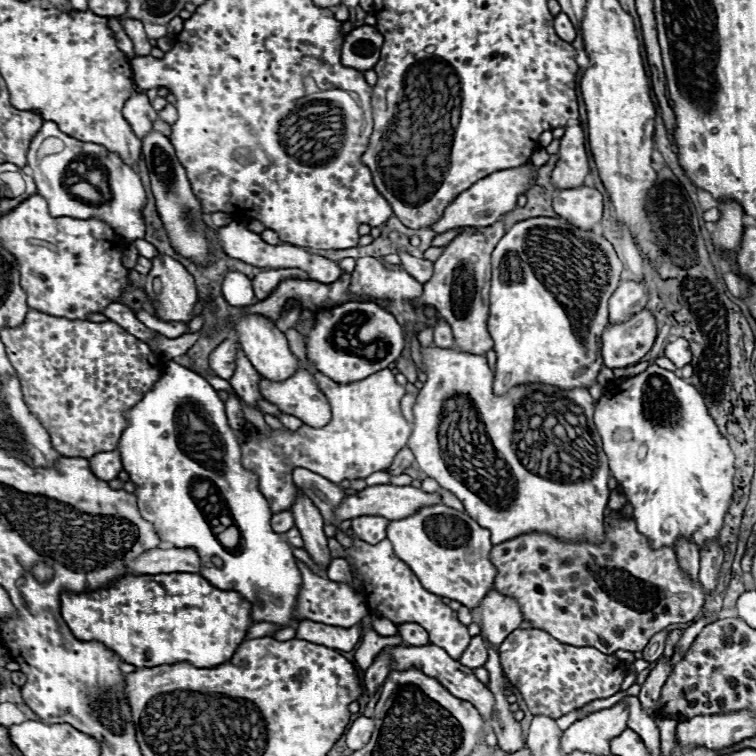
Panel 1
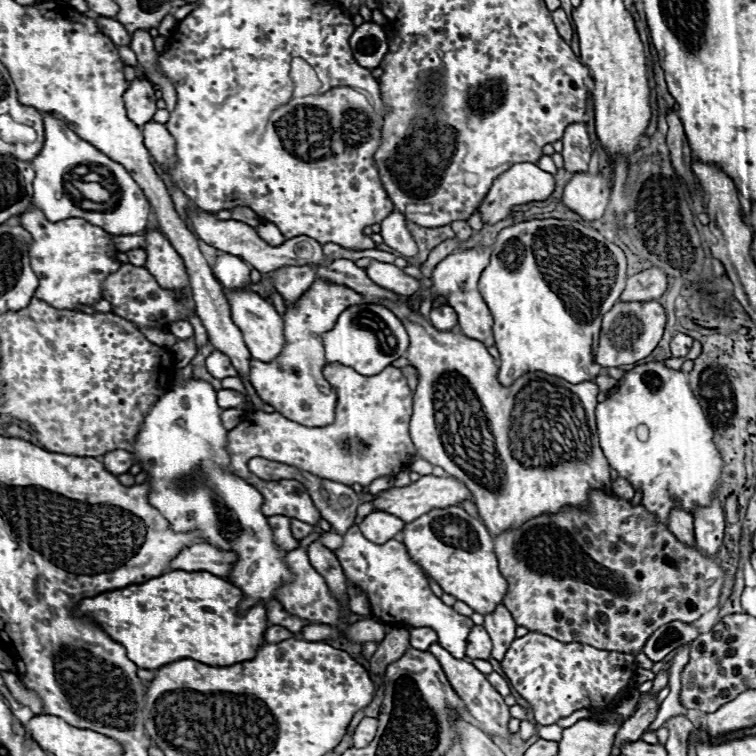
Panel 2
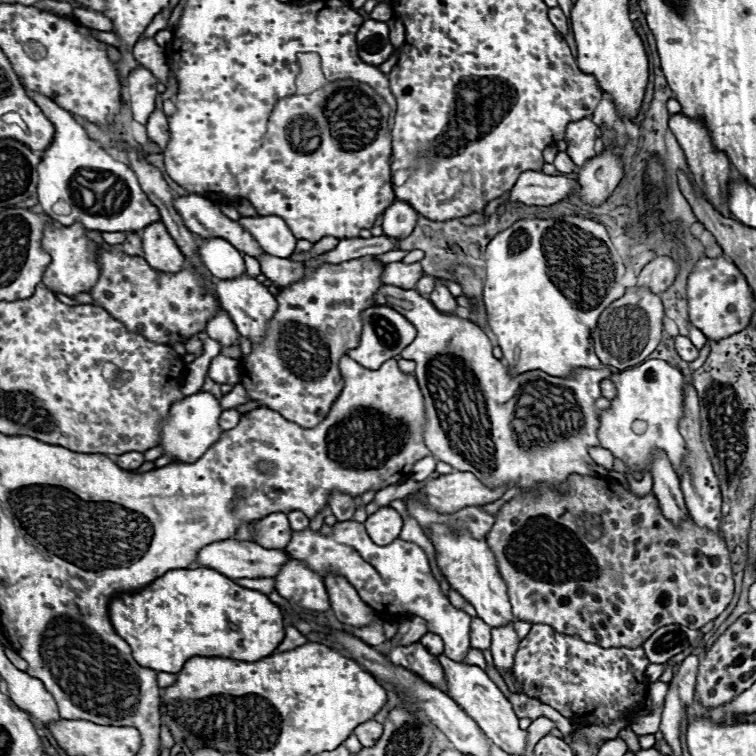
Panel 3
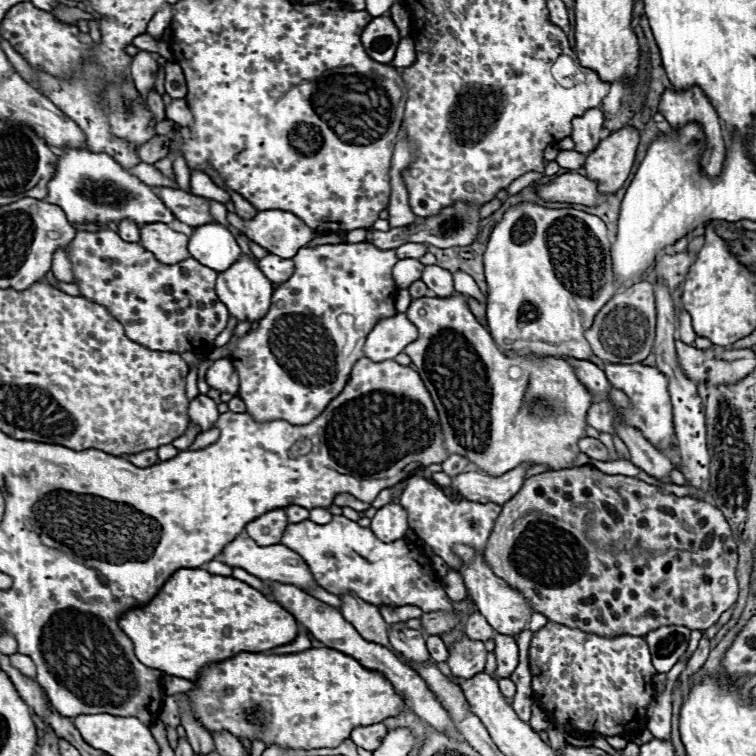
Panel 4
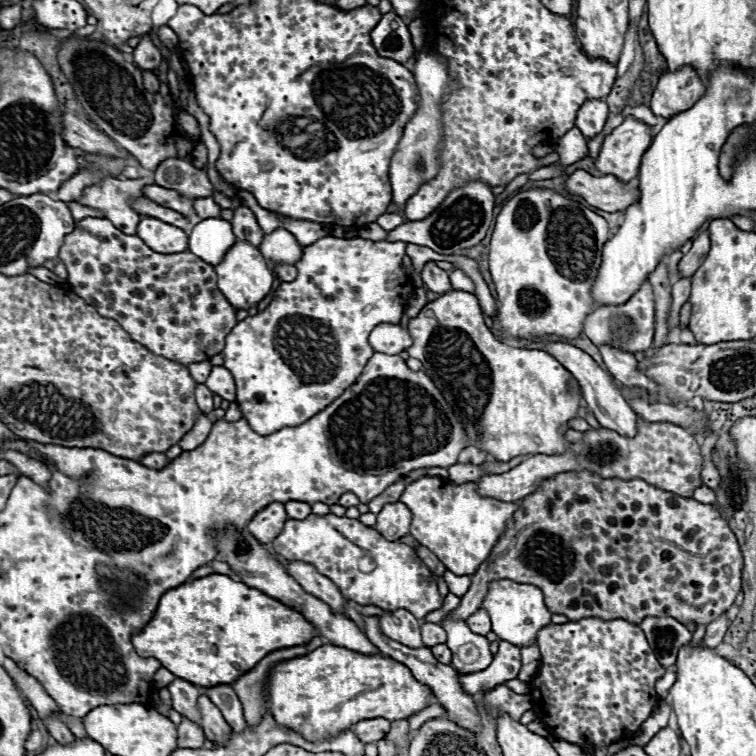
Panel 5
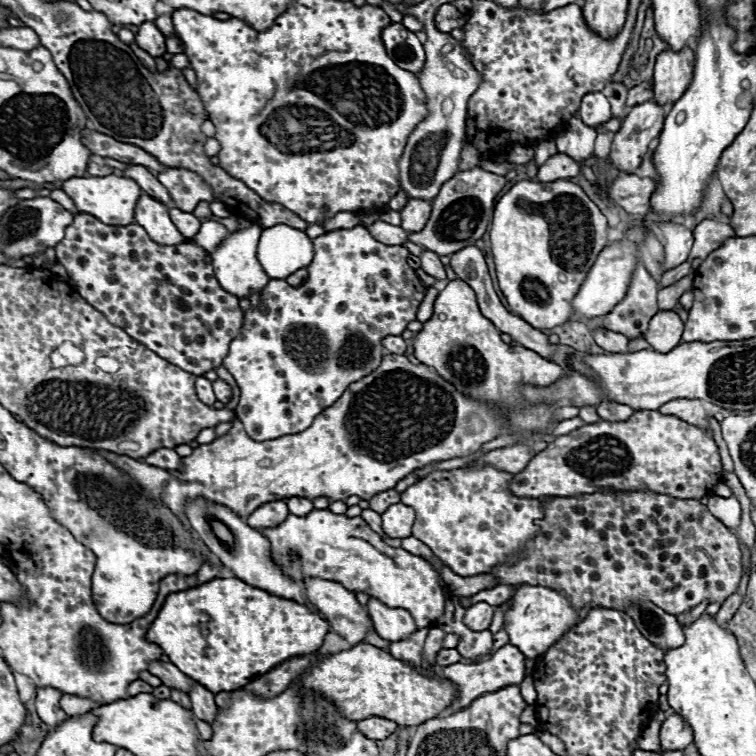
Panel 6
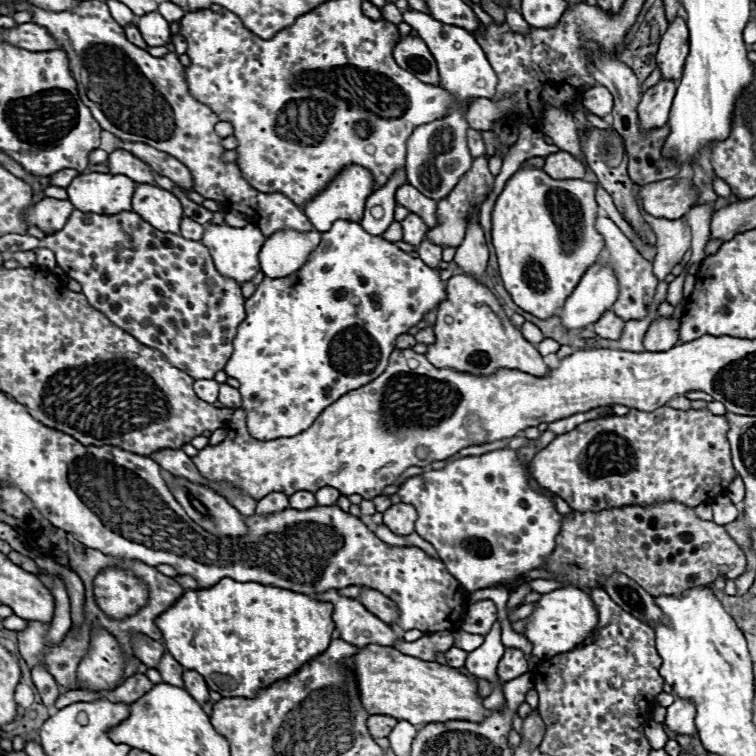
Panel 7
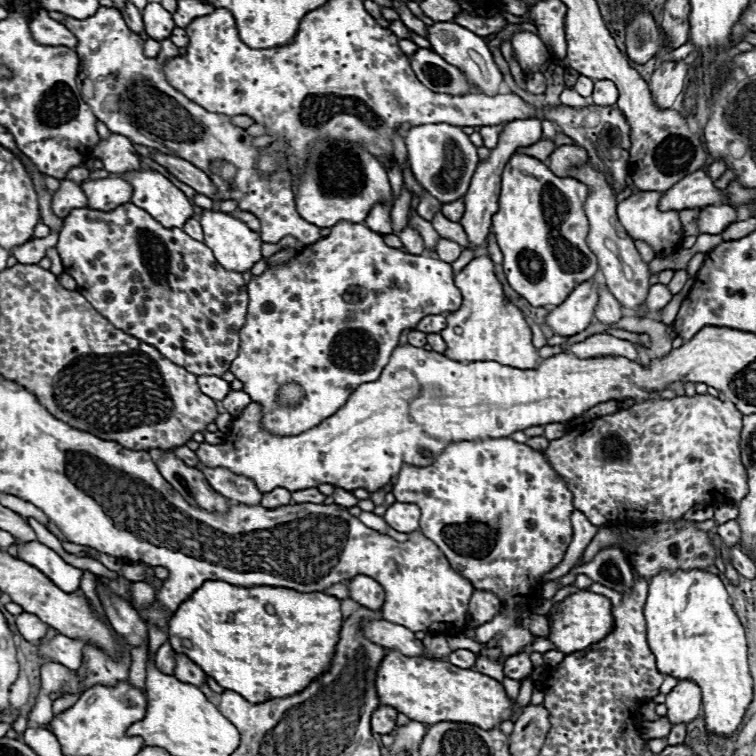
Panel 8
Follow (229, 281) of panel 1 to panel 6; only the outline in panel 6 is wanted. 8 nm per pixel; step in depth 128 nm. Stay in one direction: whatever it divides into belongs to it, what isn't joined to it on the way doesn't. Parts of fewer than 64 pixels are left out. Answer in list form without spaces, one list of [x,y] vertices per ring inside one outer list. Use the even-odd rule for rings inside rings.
[[[206,220],[202,222],[198,234],[192,238],[198,246],[202,246],[206,252],[214,252],[216,244],[220,244],[224,240],[224,236],[228,236],[230,232],[226,230],[226,226],[222,226],[220,222],[214,220]]]

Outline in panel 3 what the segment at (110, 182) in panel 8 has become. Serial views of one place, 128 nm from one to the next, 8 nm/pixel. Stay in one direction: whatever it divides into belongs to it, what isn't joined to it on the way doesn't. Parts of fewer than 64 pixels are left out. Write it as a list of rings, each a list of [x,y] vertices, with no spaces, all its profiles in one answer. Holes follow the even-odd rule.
[[[130,232],[128,236],[126,236],[126,240],[124,240],[124,244],[120,244],[122,246],[122,250],[126,252],[126,254],[132,254],[132,256],[142,256],[144,252],[142,252],[142,242],[140,242],[140,236],[136,234],[136,232]]]

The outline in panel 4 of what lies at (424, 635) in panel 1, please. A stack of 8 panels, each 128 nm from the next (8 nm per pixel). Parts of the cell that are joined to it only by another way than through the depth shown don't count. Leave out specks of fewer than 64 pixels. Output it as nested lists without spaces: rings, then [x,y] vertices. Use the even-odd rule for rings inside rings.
[[[428,636],[426,638],[426,646],[428,646],[428,652],[430,652],[434,662],[444,662],[448,658],[448,648],[442,642],[440,636]]]

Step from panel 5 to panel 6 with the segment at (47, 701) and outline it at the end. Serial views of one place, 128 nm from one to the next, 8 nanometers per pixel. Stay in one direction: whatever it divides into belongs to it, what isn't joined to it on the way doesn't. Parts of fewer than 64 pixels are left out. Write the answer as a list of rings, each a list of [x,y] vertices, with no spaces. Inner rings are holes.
[[[65,694],[60,699],[59,706],[68,715],[73,716],[90,712],[90,710],[98,708],[100,704],[96,704],[94,700],[81,698],[76,695]]]

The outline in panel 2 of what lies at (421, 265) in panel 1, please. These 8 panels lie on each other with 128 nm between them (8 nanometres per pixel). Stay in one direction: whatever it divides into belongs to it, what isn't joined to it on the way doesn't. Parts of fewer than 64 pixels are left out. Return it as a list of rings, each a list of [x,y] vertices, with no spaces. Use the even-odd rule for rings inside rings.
[[[392,212],[382,220],[382,238],[384,244],[390,248],[398,250],[404,258],[416,258],[416,242],[412,240],[408,226],[406,226],[406,216],[402,212]]]

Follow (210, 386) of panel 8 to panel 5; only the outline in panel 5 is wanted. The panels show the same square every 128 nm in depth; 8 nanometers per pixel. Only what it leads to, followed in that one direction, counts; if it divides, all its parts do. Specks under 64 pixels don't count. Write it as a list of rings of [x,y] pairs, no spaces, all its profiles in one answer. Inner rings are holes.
[[[198,384],[198,386],[196,386],[196,402],[198,402],[198,406],[200,406],[200,410],[202,410],[204,414],[208,414],[208,412],[214,410],[212,396],[214,396],[214,394],[208,390],[206,384]]]

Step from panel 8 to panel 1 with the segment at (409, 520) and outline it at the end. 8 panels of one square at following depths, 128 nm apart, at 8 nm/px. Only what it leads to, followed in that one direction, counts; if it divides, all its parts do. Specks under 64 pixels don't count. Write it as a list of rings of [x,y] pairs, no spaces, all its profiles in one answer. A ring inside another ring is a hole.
[[[360,516],[352,520],[354,536],[368,544],[378,544],[380,540],[384,540],[386,538],[384,528],[388,528],[388,520],[382,516]]]

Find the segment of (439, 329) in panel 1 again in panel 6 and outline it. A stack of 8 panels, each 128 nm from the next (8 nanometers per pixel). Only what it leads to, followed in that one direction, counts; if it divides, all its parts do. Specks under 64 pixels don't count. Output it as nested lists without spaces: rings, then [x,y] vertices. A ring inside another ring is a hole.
[[[422,250],[420,260],[422,260],[422,268],[424,268],[430,276],[434,276],[434,278],[438,278],[438,280],[446,280],[446,272],[444,272],[444,266],[442,266],[438,254],[434,254],[432,250]]]

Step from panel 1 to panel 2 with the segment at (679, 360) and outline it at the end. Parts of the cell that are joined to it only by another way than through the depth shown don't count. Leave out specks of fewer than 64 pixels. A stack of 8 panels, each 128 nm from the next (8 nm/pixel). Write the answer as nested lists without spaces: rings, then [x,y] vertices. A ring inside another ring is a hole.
[[[676,334],[670,342],[670,348],[672,348],[672,356],[674,358],[680,358],[680,356],[686,356],[688,350],[692,346],[692,338],[686,336],[686,334]]]

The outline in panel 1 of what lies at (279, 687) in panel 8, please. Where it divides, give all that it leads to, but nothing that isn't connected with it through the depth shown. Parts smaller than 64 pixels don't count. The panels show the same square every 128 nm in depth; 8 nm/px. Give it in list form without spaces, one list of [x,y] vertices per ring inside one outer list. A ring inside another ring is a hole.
[[[172,572],[172,574],[140,574],[124,576],[106,590],[92,592],[64,592],[62,594],[62,616],[70,626],[72,634],[80,640],[98,640],[112,648],[124,662],[136,668],[152,668],[160,664],[190,662],[198,668],[212,668],[224,664],[236,652],[236,644],[246,640],[252,622],[252,604],[240,598],[234,590],[220,590],[212,586],[200,574]]]

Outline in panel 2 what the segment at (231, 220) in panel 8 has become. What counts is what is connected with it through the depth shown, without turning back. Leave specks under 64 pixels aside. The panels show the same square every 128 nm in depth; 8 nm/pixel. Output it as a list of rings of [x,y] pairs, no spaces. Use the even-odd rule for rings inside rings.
[[[244,288],[242,290],[226,290],[226,298],[228,298],[230,308],[232,308],[232,320],[240,328],[240,332],[244,336],[244,342],[246,342],[252,358],[264,360],[264,362],[274,360],[280,354],[282,346],[284,346],[282,318],[276,312],[274,304],[270,300],[262,298],[258,292],[244,290]]]

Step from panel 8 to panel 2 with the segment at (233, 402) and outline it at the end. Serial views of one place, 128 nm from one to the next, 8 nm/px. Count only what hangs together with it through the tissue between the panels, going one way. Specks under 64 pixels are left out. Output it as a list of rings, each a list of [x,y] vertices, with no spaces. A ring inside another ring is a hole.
[[[212,352],[208,358],[206,358],[206,368],[208,372],[218,378],[218,380],[224,380],[228,376],[236,376],[236,368],[232,368],[228,356],[220,354],[220,352]]]

